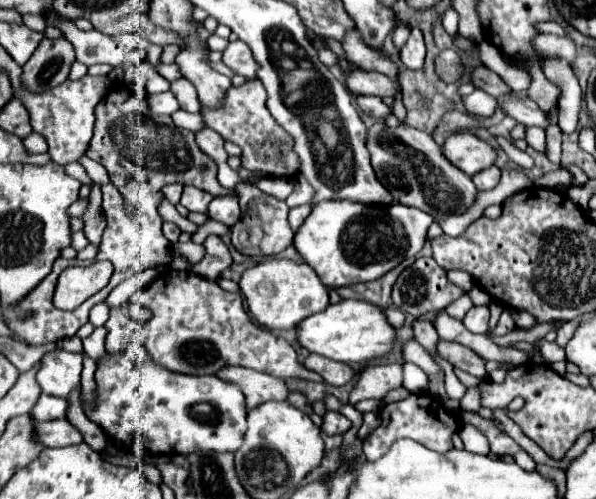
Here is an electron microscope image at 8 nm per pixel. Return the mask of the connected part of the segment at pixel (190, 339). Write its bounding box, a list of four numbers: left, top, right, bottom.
[104,270,324,382]

